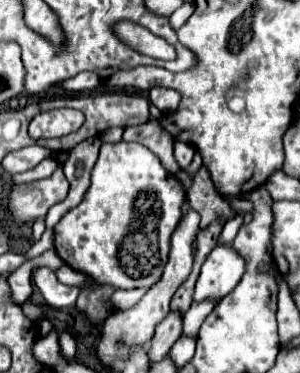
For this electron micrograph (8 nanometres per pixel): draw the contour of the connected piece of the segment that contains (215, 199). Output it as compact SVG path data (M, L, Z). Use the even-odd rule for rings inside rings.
M200 168L200 172L194 176L194 182L188 190L188 200L190 200L190 206L202 216L200 228L206 228L216 218L230 220L232 216L236 216L230 204L220 194L216 194L214 186L210 184L210 176L206 168Z

